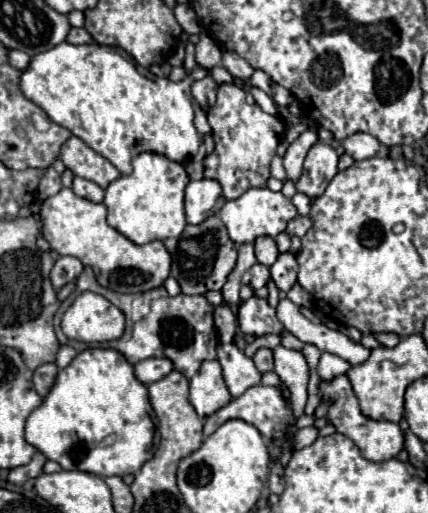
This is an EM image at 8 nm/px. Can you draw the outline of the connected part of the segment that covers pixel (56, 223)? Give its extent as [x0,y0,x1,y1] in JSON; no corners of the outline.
[40,188,172,292]

